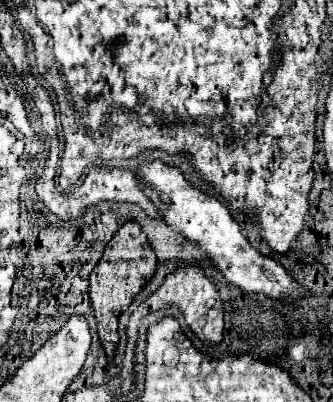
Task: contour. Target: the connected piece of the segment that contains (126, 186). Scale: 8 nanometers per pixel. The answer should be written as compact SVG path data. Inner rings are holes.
M92 166L90 172L86 174L84 182L82 182L78 188L74 188L72 192L64 194L64 200L56 200L56 202L50 202L50 188L52 188L50 182L42 182L42 178L36 180L36 194L38 194L38 198L46 204L48 210L52 210L52 214L56 214L58 218L62 218L62 220L66 220L66 222L76 220L88 206L98 204L98 202L102 202L102 200L138 204L138 206L142 206L142 208L146 210L146 214L152 216L152 218L158 214L158 210L152 206L150 198L142 192L140 184L136 182L134 172L130 172L130 170L120 170L120 168L98 168L98 166Z

